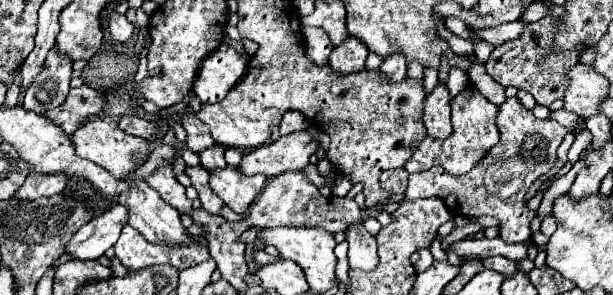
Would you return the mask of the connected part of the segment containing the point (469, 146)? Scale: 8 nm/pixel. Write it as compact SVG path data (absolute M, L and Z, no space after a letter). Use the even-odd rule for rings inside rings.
M467 85L451 101L451 105L453 105L453 111L451 111L453 133L443 141L441 139L431 139L431 137L421 139L417 143L415 153L411 155L411 159L403 167L407 173L419 173L419 171L431 169L433 165L441 165L449 175L465 175L483 159L483 155L489 151L489 147L499 141L499 131L497 131L497 125L495 125L499 107L489 103L479 93L479 89L475 85Z

